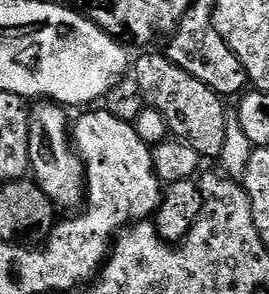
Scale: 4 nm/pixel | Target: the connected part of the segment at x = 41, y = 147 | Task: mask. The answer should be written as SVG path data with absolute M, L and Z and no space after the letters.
M38 102L30 108L30 172L35 184L39 184L48 194L48 198L59 209L70 208L73 204L78 205L83 201L86 186L86 169L82 166L82 159L72 143L71 133L68 131L68 120L66 124L66 111L63 105L53 102Z

